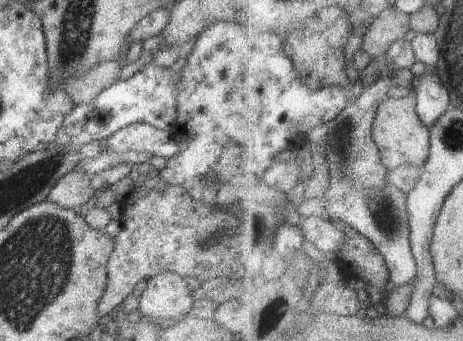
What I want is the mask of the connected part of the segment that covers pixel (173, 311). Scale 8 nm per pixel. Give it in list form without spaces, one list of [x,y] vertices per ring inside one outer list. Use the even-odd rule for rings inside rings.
[[[171,271],[160,272],[147,280],[139,298],[139,311],[152,322],[163,325],[190,314],[193,306],[191,289],[185,278]]]

